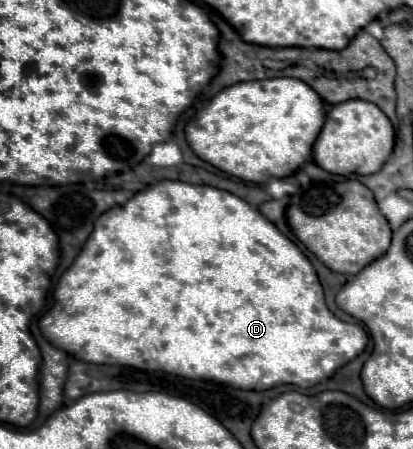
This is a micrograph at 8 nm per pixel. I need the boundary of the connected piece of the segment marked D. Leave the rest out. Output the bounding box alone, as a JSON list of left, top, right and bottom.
[40,181,368,391]

